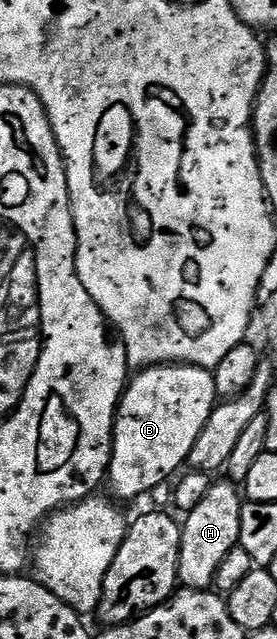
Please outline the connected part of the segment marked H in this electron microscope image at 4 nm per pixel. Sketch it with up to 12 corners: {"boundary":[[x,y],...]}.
{"boundary":[[212,482],[186,512],[179,583],[214,584],[239,546],[244,500],[236,484]]}

